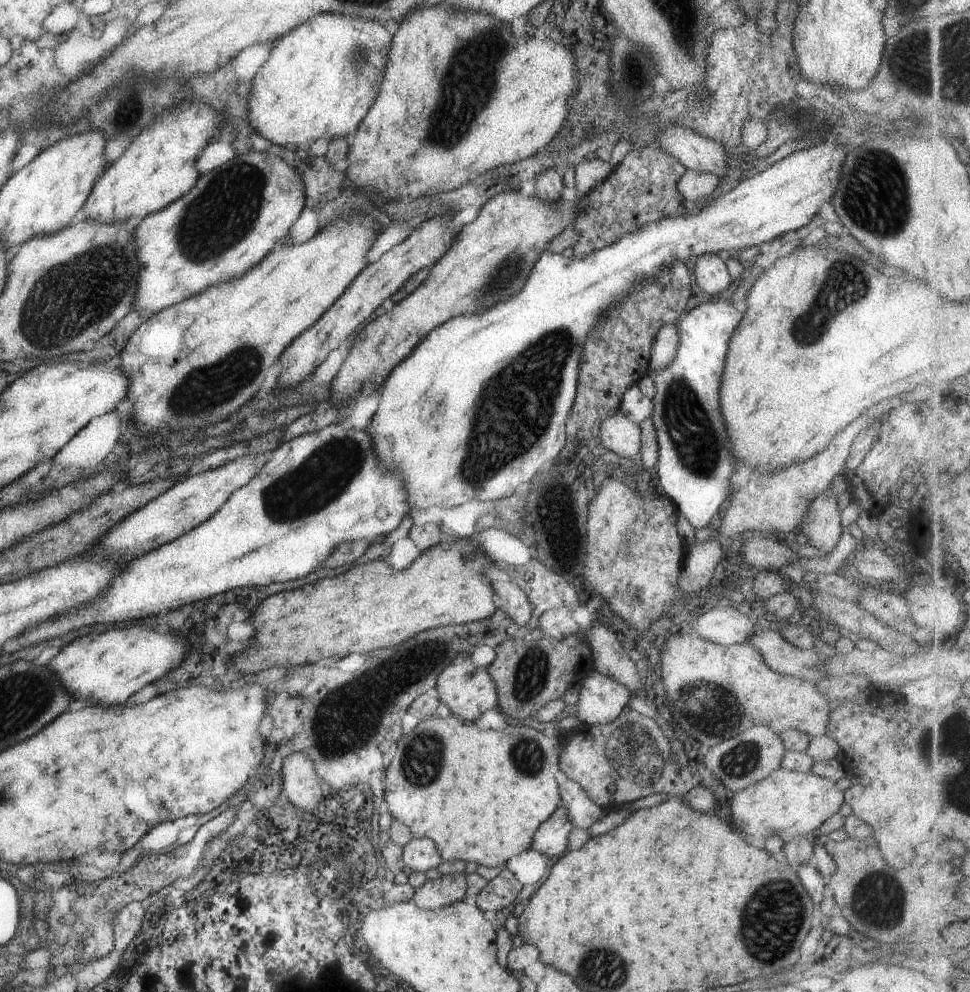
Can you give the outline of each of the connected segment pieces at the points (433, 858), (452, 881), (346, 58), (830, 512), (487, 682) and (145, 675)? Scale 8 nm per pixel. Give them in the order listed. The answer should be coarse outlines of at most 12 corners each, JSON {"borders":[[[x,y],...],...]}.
{"borders":[[[411,837],[400,864],[413,872],[436,868],[442,858],[427,837]],[[464,873],[426,879],[410,902],[425,910],[465,900]],[[321,13],[276,39],[249,124],[278,147],[348,138],[392,36]],[[828,488],[807,506],[799,531],[831,552],[843,532]],[[459,654],[433,686],[451,714],[474,721],[497,706],[486,669]],[[145,626],[75,638],[45,664],[72,699],[121,704],[190,648]]]}

